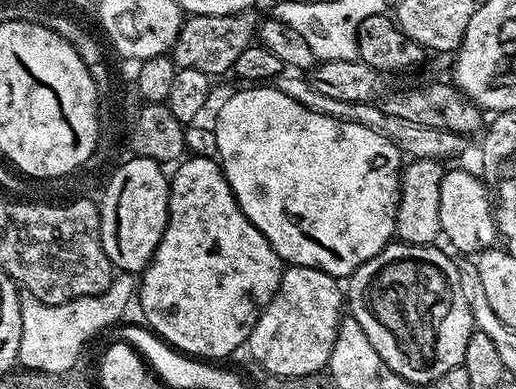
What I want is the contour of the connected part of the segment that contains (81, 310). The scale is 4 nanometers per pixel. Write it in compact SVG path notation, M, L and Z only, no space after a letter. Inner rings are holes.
M116 274L112 277L112 285L102 294L97 296L83 296L65 304L43 304L38 298L27 294L21 295L20 309L22 310L22 342L20 343L19 363L25 369L38 372L69 373L77 367L76 359L80 351L87 346L103 328L108 328L128 308L128 303L133 303L138 292L138 280L132 274Z

